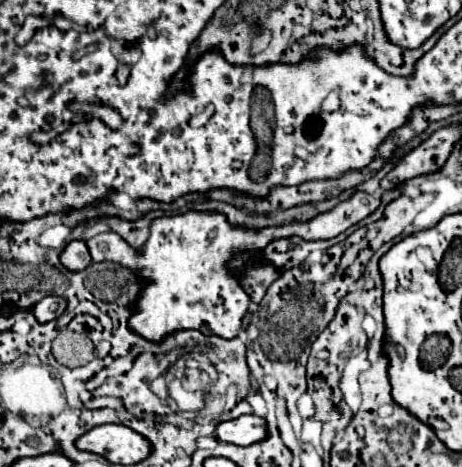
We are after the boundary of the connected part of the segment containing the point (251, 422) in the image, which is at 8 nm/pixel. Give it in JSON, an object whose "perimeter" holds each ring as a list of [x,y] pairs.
{"perimeter":[[[241,415],[231,421],[221,421],[215,427],[215,437],[223,443],[233,445],[251,445],[265,439],[267,427],[265,419],[257,415]]]}

